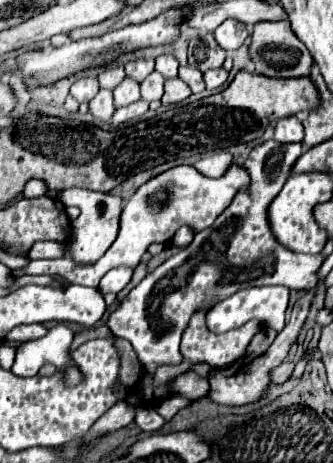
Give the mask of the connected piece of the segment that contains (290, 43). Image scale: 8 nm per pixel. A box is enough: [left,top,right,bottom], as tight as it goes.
[248,22,312,76]

